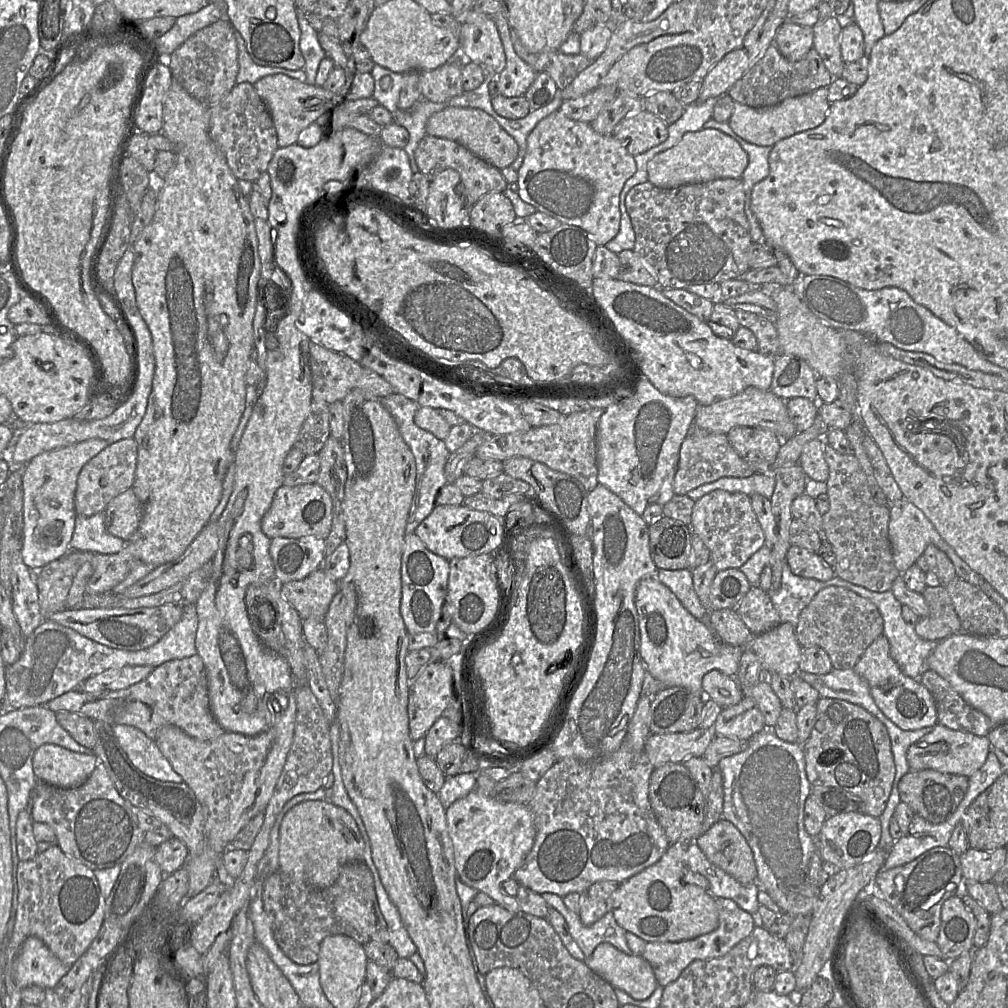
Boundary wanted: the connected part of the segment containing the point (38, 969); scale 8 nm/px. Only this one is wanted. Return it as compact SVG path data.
M30 936L21 945L14 961L14 980L21 989L33 984L54 989L70 967L61 962L40 938Z

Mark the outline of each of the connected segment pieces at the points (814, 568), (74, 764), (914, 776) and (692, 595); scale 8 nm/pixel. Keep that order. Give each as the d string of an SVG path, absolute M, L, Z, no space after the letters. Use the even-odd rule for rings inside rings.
M796 545L789 547L786 563L795 575L804 578L828 581L836 576L834 569L820 555Z
M54 744L40 746L33 755L33 771L38 781L60 788L84 784L97 764L95 755L73 752Z
M933 769L910 771L898 783L900 799L913 810L915 815L931 824L940 824L951 817L964 798L968 789L968 778Z
M658 569L657 575L659 581L674 593L683 607L691 615L698 620L706 619L706 616L708 616L708 611L702 605L695 592L690 569Z

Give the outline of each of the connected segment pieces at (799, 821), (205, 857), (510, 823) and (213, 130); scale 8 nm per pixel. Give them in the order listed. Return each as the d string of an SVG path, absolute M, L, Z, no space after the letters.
M765 728L748 741L746 749L721 759L716 768L721 771L723 777L722 818L733 823L751 847L758 872L757 883L740 883L711 863L695 842L690 843L687 849L687 867L706 877L709 881L708 891L714 897L732 899L754 917L757 916L760 906L757 898L760 889L765 890L785 913L792 916L811 916L821 888L832 871L820 870L818 883L814 883L810 875L810 861L817 850L817 841L804 826L804 805L811 795L812 786L806 775L802 745L799 742L783 741L772 729Z
M295 689L287 693L287 707L275 713L275 723L264 732L247 736L236 732L225 732L212 741L201 741L191 737L182 729L167 725L162 727L155 742L162 754L171 763L183 781L194 792L205 810L205 827L202 849L198 854L190 854L184 863L189 874L187 897L193 897L214 881L214 869L217 858L230 848L230 842L242 828L256 815L264 813L273 794L276 783L283 770L287 754L291 747L296 722Z
M480 768L474 790L446 809L447 831L453 845L457 877L468 886L492 897L503 908L519 912L521 907L516 897L506 894L501 884L513 877L532 849L536 827L527 805L500 802L490 797L495 784Z
M236 84L219 103L209 106L209 136L223 153L232 174L242 183L254 183L279 148L270 113L254 86Z

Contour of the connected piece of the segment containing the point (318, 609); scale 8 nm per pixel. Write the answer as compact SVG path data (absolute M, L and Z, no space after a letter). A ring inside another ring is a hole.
M319 568L301 580L280 583L282 596L302 619L323 618L339 591L338 581Z

